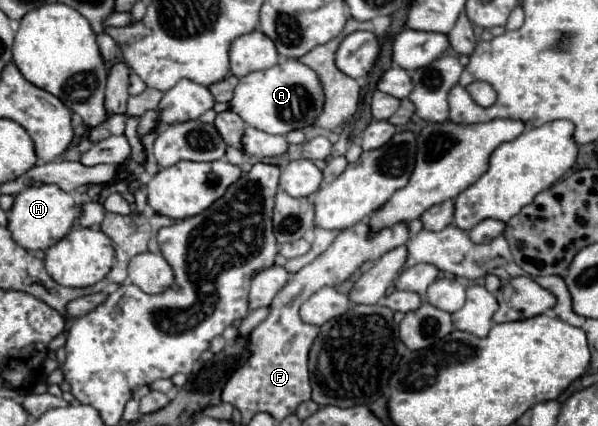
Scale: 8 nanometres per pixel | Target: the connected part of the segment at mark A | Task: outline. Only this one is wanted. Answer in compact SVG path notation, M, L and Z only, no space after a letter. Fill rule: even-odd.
M287 59L283 65L273 65L265 71L253 71L241 77L229 107L255 129L271 135L287 135L293 129L313 125L315 117L319 117L319 113L323 111L323 101L325 97L319 75L299 59Z

